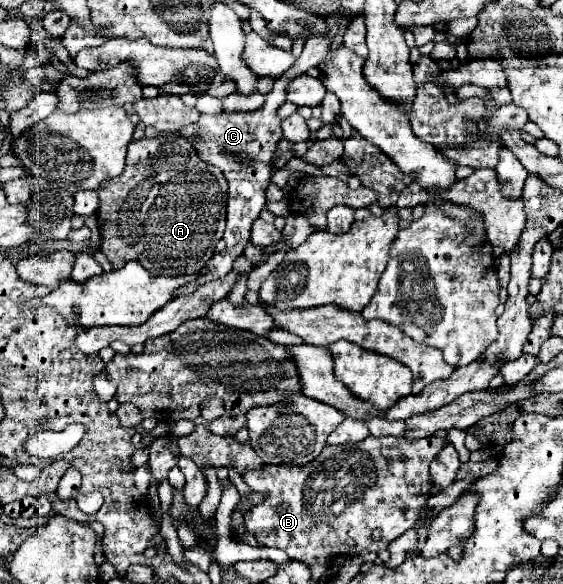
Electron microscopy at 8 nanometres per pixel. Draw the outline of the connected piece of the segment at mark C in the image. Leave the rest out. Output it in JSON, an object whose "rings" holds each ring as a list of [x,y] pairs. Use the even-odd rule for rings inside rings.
{"rings":[[[324,37],[310,39],[304,45],[302,55],[294,61],[294,65],[274,81],[274,87],[266,95],[266,101],[260,109],[250,111],[250,113],[202,115],[196,123],[180,129],[180,135],[184,139],[192,141],[198,157],[206,163],[220,167],[226,181],[228,181],[228,221],[226,221],[226,231],[224,231],[226,233],[224,239],[228,241],[228,245],[224,251],[216,253],[214,259],[208,263],[208,275],[202,275],[200,279],[196,279],[188,287],[184,287],[184,291],[194,291],[202,283],[224,277],[232,269],[234,259],[240,253],[244,253],[246,245],[250,243],[250,227],[252,227],[252,221],[258,219],[260,211],[266,205],[266,189],[268,189],[270,177],[272,177],[272,159],[274,159],[276,147],[282,139],[282,129],[280,129],[282,119],[278,117],[278,109],[286,101],[288,83],[292,79],[300,77],[302,73],[306,73],[310,67],[316,67],[320,63],[320,59],[324,59],[324,55],[328,53],[328,47],[330,47],[328,43],[330,41]],[[228,233],[232,233],[232,235],[228,235]],[[236,233],[240,233],[240,235],[236,235]],[[232,241],[236,241],[236,243],[232,243]]]}

